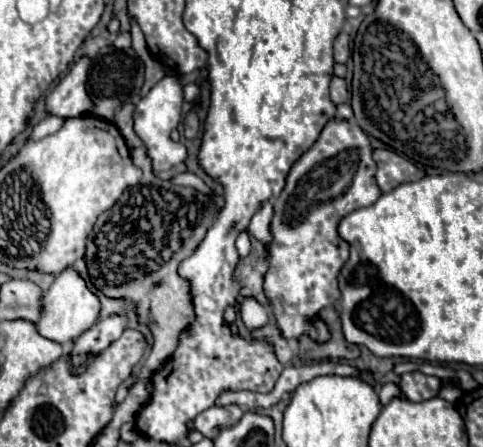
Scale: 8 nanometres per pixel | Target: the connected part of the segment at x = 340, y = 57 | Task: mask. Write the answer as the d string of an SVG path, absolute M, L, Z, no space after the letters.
M340 33L334 41L334 61L336 63L346 63L348 61L348 55L350 55L350 49L348 49L348 33Z

